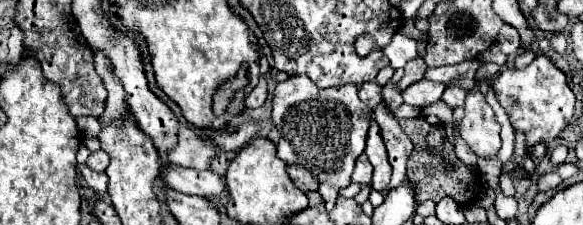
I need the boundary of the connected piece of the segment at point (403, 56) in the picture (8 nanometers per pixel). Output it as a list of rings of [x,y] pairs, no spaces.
[[[401,33],[393,37],[393,41],[383,49],[383,53],[389,57],[393,69],[401,69],[407,61],[417,57],[417,43]]]

